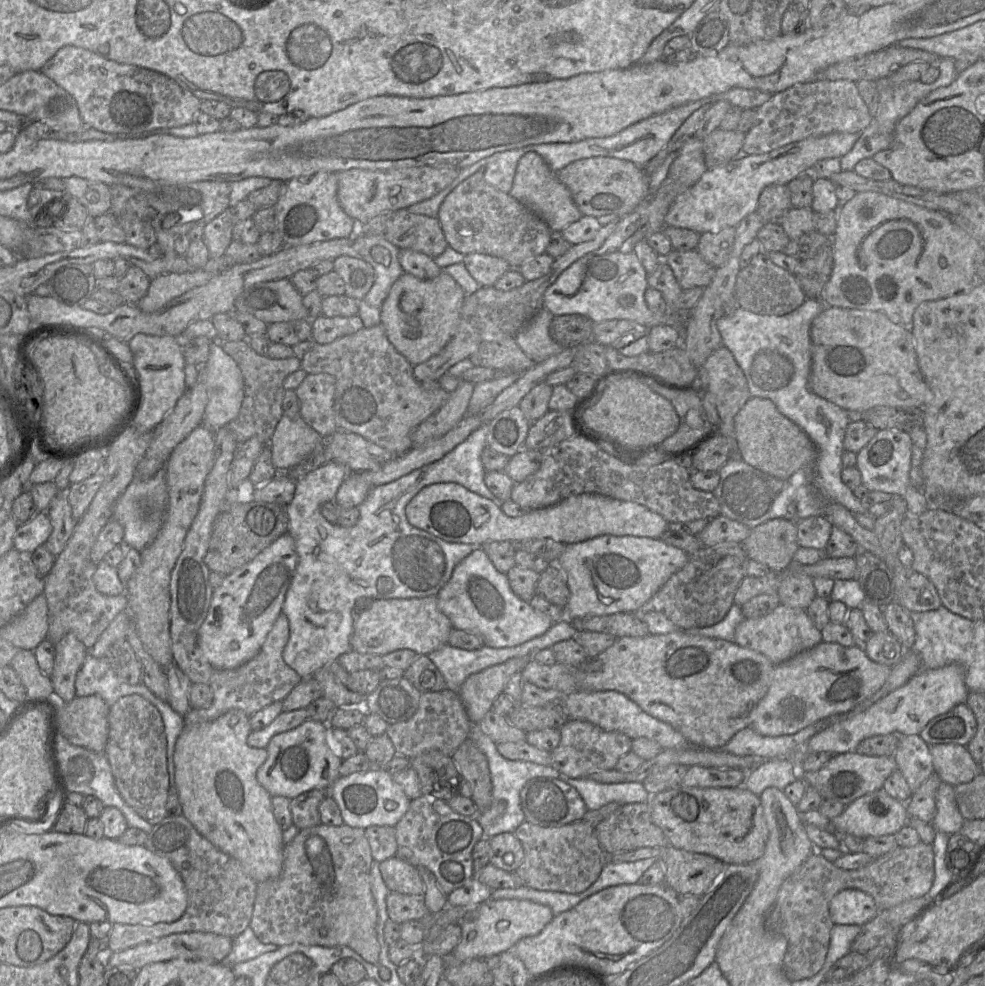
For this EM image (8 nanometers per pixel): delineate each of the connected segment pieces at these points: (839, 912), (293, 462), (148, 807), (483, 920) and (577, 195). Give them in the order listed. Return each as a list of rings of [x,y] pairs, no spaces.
[[[844,889],[829,903],[829,914],[834,924],[863,926],[879,912],[872,896],[858,889]]]
[[[283,414],[268,446],[271,450],[274,467],[279,472],[285,472],[309,458],[323,444],[324,438],[306,424],[300,415],[297,417],[289,417]]]
[[[137,694],[118,699],[108,715],[108,740],[105,754],[117,790],[123,800],[152,826],[167,815],[166,804],[170,787],[167,738],[159,710]]]
[[[490,899],[467,909],[466,916],[459,923],[462,929],[461,939],[452,952],[452,959],[455,962],[512,951],[517,942],[539,934],[554,918],[548,906],[529,900]]]
[[[595,156],[574,161],[556,172],[569,190],[582,215],[600,217],[615,214],[624,217],[650,196],[649,176],[643,167],[614,157]]]

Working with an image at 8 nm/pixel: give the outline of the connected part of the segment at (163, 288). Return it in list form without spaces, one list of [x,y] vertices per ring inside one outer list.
[[[203,269],[185,273],[166,273],[151,279],[148,291],[136,304],[143,312],[153,313],[172,299],[185,292],[206,284],[216,273]]]

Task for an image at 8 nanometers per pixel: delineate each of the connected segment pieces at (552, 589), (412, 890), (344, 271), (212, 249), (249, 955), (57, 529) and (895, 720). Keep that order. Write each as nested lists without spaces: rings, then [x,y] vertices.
[[[551,563],[540,573],[536,592],[547,601],[565,608],[570,598],[566,573],[556,563]]]
[[[388,858],[380,863],[382,879],[390,892],[424,895],[424,883],[416,866],[398,858]]]
[[[342,255],[333,260],[336,271],[345,282],[345,294],[356,300],[363,299],[373,286],[375,271],[366,261]]]
[[[229,208],[205,224],[202,239],[209,250],[210,257],[224,255],[233,240],[233,224]]]
[[[248,926],[237,937],[233,938],[230,953],[220,962],[229,967],[237,963],[254,959],[264,953],[278,950],[276,944],[262,943],[250,926]]]
[[[59,492],[52,500],[46,513],[52,525],[52,532],[45,546],[56,558],[65,548],[75,526],[65,492]]]
[[[953,663],[941,668],[921,670],[867,710],[834,723],[812,736],[806,743],[806,749],[810,752],[842,754],[856,751],[863,740],[877,735],[919,735],[933,718],[949,712],[960,703],[966,703],[968,694],[962,665]]]

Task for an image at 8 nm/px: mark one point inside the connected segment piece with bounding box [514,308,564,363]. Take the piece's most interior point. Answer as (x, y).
(534, 339)

